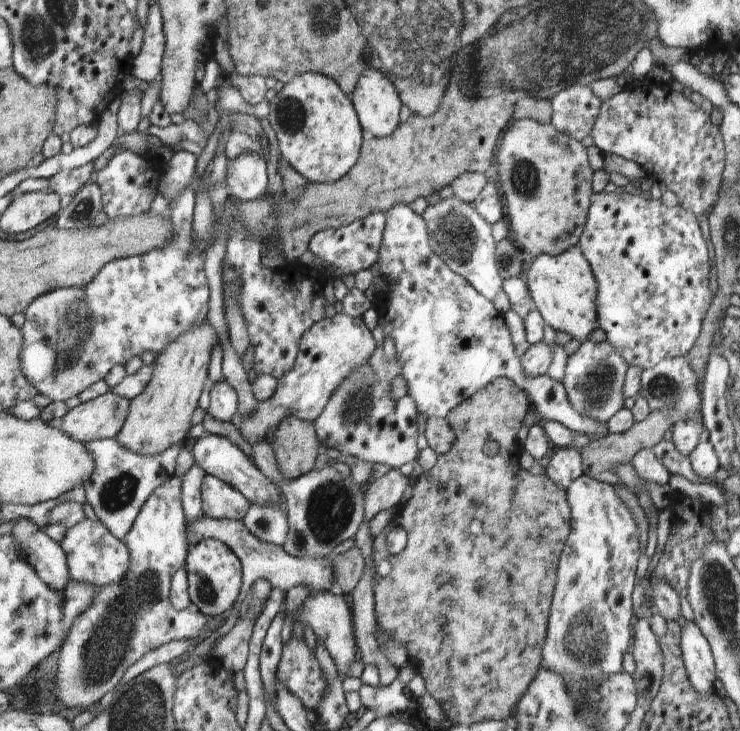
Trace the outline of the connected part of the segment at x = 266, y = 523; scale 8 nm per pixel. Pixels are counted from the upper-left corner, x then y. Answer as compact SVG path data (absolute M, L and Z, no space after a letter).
M285 504L261 507L251 505L241 520L258 540L281 547L288 534Z

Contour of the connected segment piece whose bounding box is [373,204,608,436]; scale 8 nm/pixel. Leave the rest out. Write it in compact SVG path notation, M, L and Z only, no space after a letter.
M397 204L385 212L383 239L373 283L373 303L381 314L378 324L382 326L384 336L394 340L395 358L402 366L400 376L406 380L407 395L412 397L420 414L427 418L445 419L453 408L468 400L475 392L481 391L497 378L506 377L529 396L539 421L556 421L582 435L608 434L606 423L582 416L571 407L560 381L545 375L534 379L525 375L521 360L515 355L515 346L503 315L496 310L491 300L484 298L463 276L452 272L444 264L430 246L426 221L408 205Z

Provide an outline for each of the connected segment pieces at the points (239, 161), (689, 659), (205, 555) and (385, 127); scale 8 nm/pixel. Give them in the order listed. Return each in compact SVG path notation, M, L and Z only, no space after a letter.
M242 153L228 161L225 181L230 198L253 201L268 196L268 164L260 153Z
M687 621L681 630L680 648L687 677L695 691L713 694L712 684L717 679L715 660L709 642L694 621Z
M218 539L198 541L187 552L184 568L187 570L187 583L191 602L207 617L213 618L234 606L240 596L243 577L240 559Z
M366 69L350 95L364 132L389 137L398 126L401 100L389 77L378 69Z

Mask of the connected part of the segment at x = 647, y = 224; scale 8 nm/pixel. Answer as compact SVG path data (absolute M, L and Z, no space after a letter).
M618 189L613 193L601 191L594 196L587 212L587 219L584 230L579 238L577 247L582 251L584 258L591 266L593 275L597 282L597 317L599 328L602 328L607 336L607 341L612 344L616 352L627 362L628 366L639 366L649 369L656 366L662 359L684 357L694 346L702 328L702 321L711 303L712 292L710 292L710 256L708 256L708 246L702 237L697 216L680 205L668 207L660 200L651 199L647 194L642 196L626 193L623 189Z

